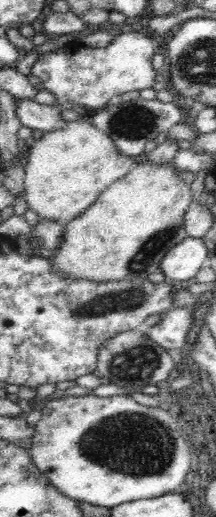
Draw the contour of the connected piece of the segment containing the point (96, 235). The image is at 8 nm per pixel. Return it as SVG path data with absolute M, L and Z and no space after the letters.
M142 158L139 159L127 175L102 191L92 206L64 226L63 243L55 249L51 259L53 268L61 272L61 276L73 277L73 280L97 283L147 280L149 274L160 268L161 259L188 236L184 228L184 215L191 207L191 189L179 179L184 172L171 163L145 163Z

